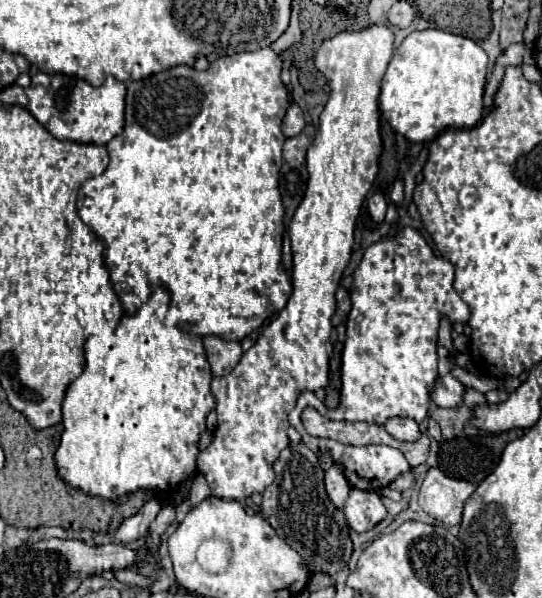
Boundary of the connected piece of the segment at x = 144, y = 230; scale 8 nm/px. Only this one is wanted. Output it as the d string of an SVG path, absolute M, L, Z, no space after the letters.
M259 49L255 53L237 53L231 57L215 59L209 69L195 71L187 65L179 65L167 69L163 73L155 73L143 81L127 83L127 109L125 109L125 129L121 135L113 137L107 143L109 151L109 167L101 173L101 177L89 179L77 199L77 211L81 221L101 237L105 245L105 263L111 273L111 283L115 293L121 299L125 313L137 311L145 303L145 291L149 293L151 285L161 285L171 291L171 315L179 329L193 335L217 335L223 339L241 341L251 331L263 327L267 319L279 313L293 291L291 279L281 263L281 245L283 245L283 203L279 193L279 169L281 169L281 149L285 143L285 135L281 131L281 123L289 109L287 87L281 81L281 57L271 49Z

